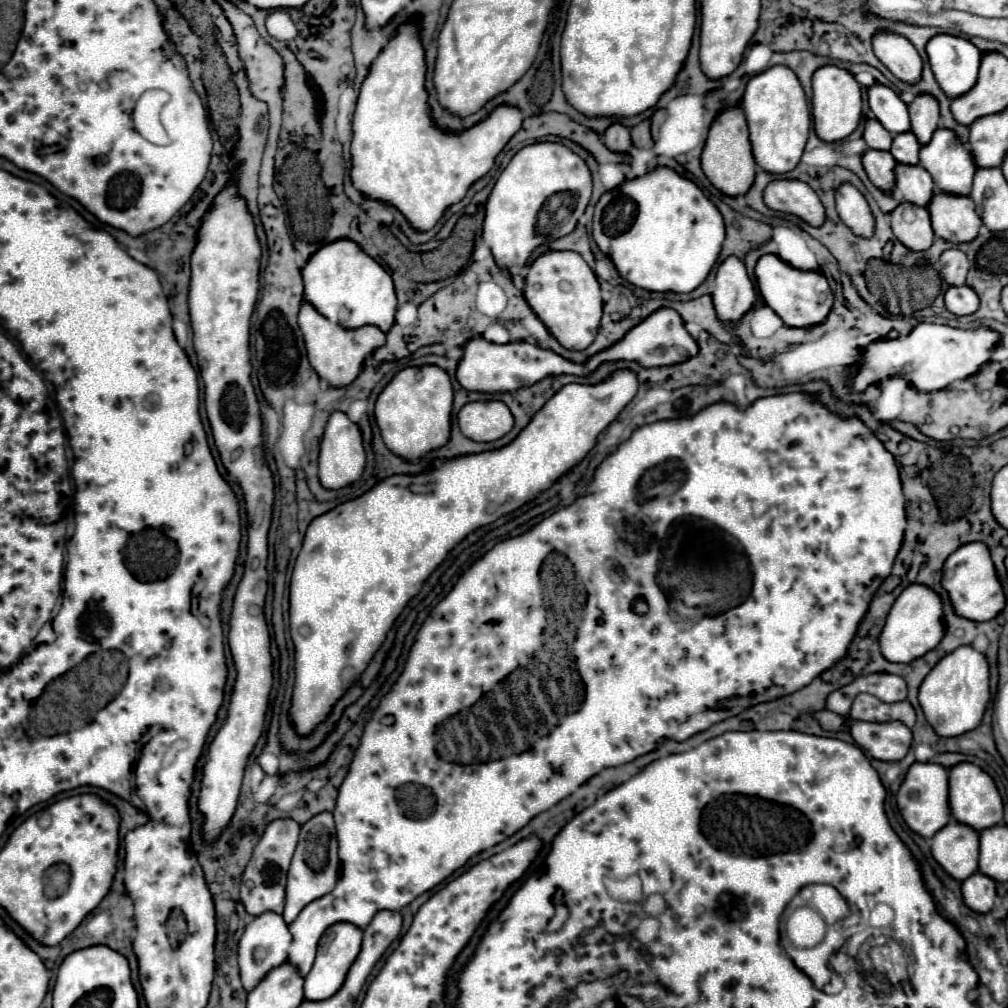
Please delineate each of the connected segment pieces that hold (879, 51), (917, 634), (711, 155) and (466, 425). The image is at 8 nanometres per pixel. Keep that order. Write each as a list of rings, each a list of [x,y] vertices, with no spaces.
[[[878,32],[872,40],[876,58],[902,82],[916,84],[922,78],[922,58],[916,48],[902,36]]]
[[[910,584],[894,602],[892,610],[888,612],[886,624],[880,634],[880,652],[888,662],[900,662],[908,664],[920,656],[924,656],[928,650],[936,648],[938,642],[944,636],[942,626],[942,602],[936,592],[932,592],[928,586],[922,584]]]
[[[726,108],[716,118],[710,128],[704,152],[702,152],[702,170],[706,178],[726,196],[740,196],[750,190],[756,176],[756,162],[752,156],[746,118],[740,108]]]
[[[470,402],[460,410],[458,426],[470,440],[492,442],[514,428],[514,418],[504,402]]]

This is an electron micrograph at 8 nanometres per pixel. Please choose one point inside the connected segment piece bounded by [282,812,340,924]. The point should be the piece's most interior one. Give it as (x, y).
(313, 873)

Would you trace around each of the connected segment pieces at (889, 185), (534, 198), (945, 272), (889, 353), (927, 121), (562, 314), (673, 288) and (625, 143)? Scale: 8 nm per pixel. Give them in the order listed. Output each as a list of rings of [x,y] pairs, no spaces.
[[[868,150],[864,156],[862,156],[862,164],[864,164],[864,170],[870,178],[870,182],[890,194],[896,186],[896,174],[894,174],[894,168],[896,168],[896,160],[892,158],[890,152],[880,152],[880,150]]]
[[[536,142],[530,146],[524,146],[506,166],[506,170],[500,174],[494,190],[490,192],[490,198],[486,202],[486,218],[482,228],[482,240],[490,248],[496,266],[504,272],[510,268],[524,268],[532,252],[542,246],[550,244],[566,234],[570,234],[576,228],[578,218],[584,214],[592,194],[592,176],[586,166],[586,162],[568,150],[560,142]]]
[[[952,248],[940,256],[940,274],[948,286],[964,286],[968,274],[968,258],[964,252]]]
[[[918,324],[908,336],[896,340],[876,340],[864,346],[864,358],[856,364],[856,374],[848,382],[848,390],[858,394],[870,384],[878,384],[886,378],[900,376],[910,382],[918,392],[942,390],[956,380],[964,380],[980,370],[998,344],[1000,334],[988,328],[978,330],[958,330],[940,324]]]
[[[922,94],[918,96],[910,106],[910,120],[912,120],[912,132],[918,138],[918,142],[922,146],[926,146],[934,134],[934,130],[938,128],[940,122],[940,112],[938,112],[938,102],[928,96]]]
[[[546,252],[532,262],[526,274],[526,302],[536,316],[548,326],[550,334],[568,350],[586,350],[596,340],[602,318],[600,284],[576,252]]]
[[[660,166],[598,200],[592,236],[602,254],[614,262],[618,274],[636,288],[688,294],[706,280],[720,256],[724,220],[694,182]]]
[[[612,124],[606,134],[604,134],[604,144],[612,150],[612,152],[628,152],[632,148],[632,138],[630,138],[630,130],[622,124]]]

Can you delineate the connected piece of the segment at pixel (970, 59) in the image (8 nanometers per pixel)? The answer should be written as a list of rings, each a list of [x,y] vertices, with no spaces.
[[[948,34],[934,36],[926,46],[932,72],[948,98],[958,98],[972,90],[978,78],[982,52],[972,42]]]

